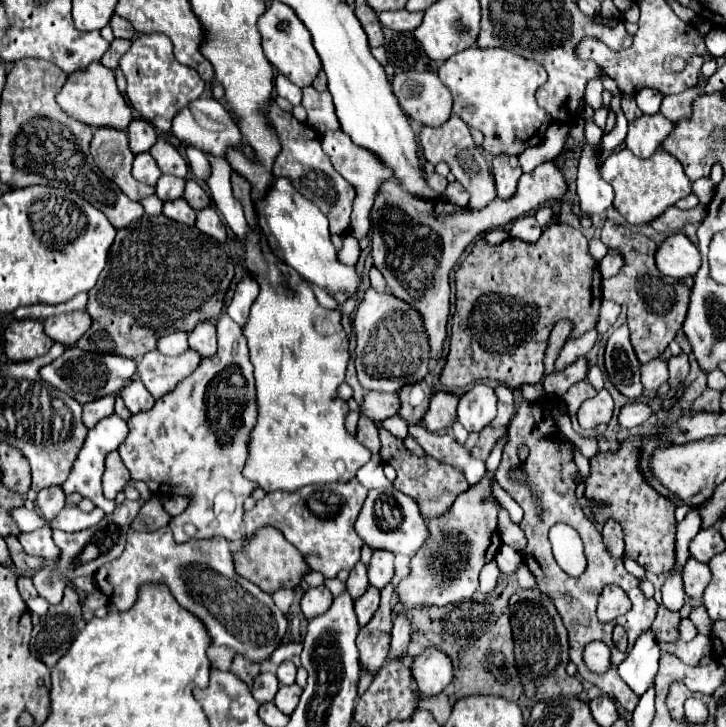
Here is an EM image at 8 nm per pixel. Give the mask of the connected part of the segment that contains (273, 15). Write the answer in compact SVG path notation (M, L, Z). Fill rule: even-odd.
M272 2L272 6L260 16L258 30L262 34L262 48L264 48L264 54L270 60L270 64L296 86L300 86L300 88L310 86L314 82L314 78L318 76L318 72L322 70L322 64L314 50L312 38L310 38L308 30L304 28L304 24L300 22L300 18L296 18L296 14L292 14L292 10L288 10L288 6L284 6L280 2Z

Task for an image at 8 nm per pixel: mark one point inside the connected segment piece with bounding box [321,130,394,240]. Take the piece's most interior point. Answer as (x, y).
(365, 171)

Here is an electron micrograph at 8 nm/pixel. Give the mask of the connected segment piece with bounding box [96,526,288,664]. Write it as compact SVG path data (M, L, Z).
M170 526L154 532L138 532L130 528L124 554L106 564L96 576L100 590L118 610L132 608L140 584L166 582L176 602L202 618L214 644L228 646L258 664L272 656L288 630L288 620L284 612L276 608L272 596L262 592L256 584L248 582L234 570L232 550L226 538L176 544Z

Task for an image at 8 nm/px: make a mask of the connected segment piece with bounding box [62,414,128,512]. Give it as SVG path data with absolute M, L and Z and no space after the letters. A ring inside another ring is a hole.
M112 414L110 418L104 418L100 420L100 424L96 424L92 430L88 430L88 436L86 436L86 442L76 458L76 462L72 464L72 470L70 470L70 476L68 480L62 484L64 486L64 492L66 494L72 494L72 492L80 492L82 496L90 498L98 508L102 508L104 512L112 512L116 508L116 502L114 500L108 500L104 498L102 494L102 472L104 472L104 458L106 454L110 454L112 450L118 450L118 446L122 444L122 440L126 438L126 432L128 432L128 426L126 422Z

